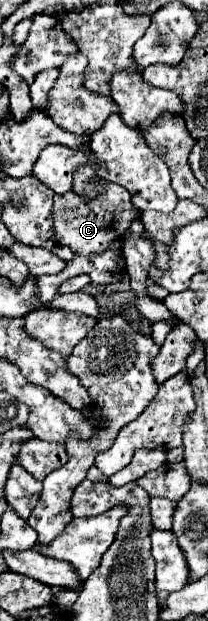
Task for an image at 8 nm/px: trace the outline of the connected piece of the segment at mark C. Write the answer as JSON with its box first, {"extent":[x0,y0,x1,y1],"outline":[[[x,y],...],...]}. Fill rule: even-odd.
{"extent":[52,181,140,255],"outline":[[[96,181],[106,187],[106,191],[92,203],[82,203],[78,195],[68,191],[66,195],[54,195],[54,207],[52,207],[52,219],[54,219],[54,231],[56,231],[56,241],[60,245],[68,245],[74,253],[78,255],[92,255],[92,253],[102,253],[108,247],[116,243],[118,249],[122,249],[122,241],[132,225],[134,219],[140,219],[140,211],[136,211],[130,203],[130,193],[124,187],[116,187],[106,181]]]}

